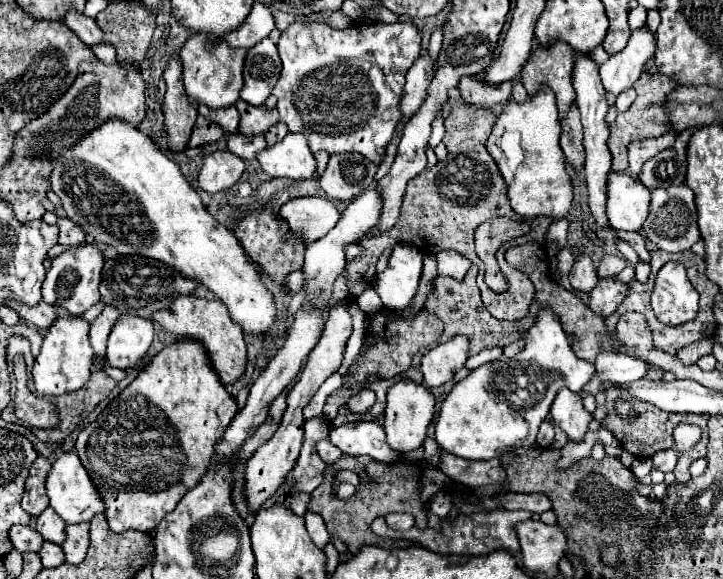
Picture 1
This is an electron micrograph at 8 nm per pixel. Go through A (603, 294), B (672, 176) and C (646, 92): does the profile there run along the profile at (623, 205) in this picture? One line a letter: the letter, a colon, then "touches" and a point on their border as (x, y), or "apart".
A: apart
B: touches (642, 184)
C: touches (618, 171)

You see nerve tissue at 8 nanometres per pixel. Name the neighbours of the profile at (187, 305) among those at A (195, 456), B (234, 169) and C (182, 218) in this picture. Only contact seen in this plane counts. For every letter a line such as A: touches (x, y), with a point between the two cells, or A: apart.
A: touches (207, 356)
B: apart
C: touches (231, 315)

